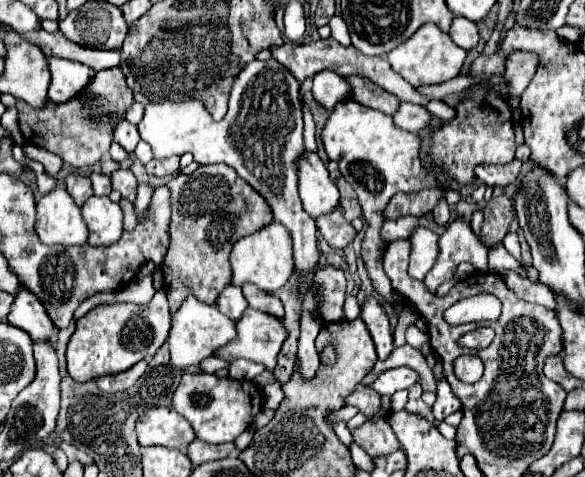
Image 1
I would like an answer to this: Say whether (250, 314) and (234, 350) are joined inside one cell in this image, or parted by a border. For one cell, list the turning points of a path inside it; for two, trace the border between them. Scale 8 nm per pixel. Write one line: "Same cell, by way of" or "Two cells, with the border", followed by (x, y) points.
Same cell, by way of (249, 335)

